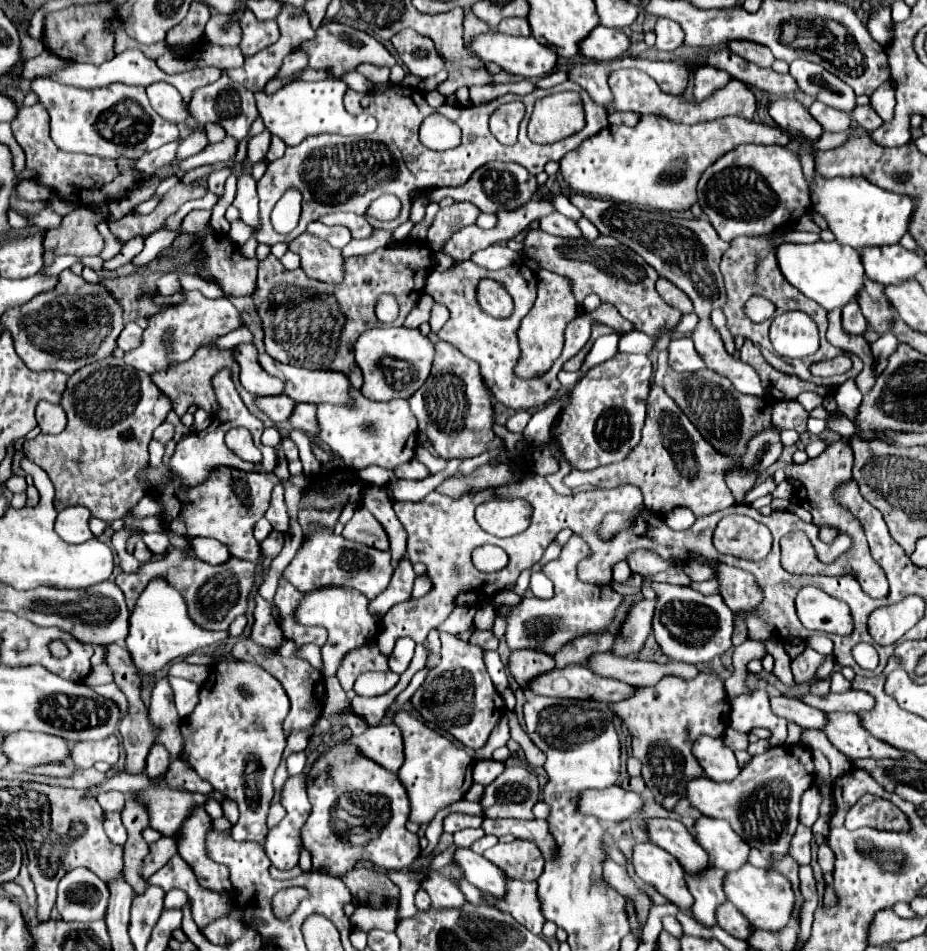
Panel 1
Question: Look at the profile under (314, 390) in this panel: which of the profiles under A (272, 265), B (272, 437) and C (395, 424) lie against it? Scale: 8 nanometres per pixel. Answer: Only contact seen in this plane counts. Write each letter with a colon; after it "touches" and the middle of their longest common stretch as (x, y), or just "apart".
A: touches (310, 368)
B: apart
C: touches (339, 404)

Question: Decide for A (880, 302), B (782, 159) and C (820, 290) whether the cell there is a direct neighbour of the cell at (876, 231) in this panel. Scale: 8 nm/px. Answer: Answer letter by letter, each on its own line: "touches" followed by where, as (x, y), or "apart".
A: apart
B: touches (810, 197)
C: touches (847, 245)

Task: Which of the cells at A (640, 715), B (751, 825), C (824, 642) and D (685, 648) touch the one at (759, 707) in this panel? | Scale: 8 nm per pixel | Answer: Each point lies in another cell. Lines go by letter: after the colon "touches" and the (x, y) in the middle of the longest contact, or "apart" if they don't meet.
A: touches (729, 713)
B: touches (778, 745)
C: apart
D: apart

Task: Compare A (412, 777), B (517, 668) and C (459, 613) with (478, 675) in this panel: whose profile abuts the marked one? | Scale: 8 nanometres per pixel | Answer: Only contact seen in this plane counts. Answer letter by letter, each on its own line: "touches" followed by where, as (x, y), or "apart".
A: touches (458, 743)
B: apart
C: touches (448, 632)

